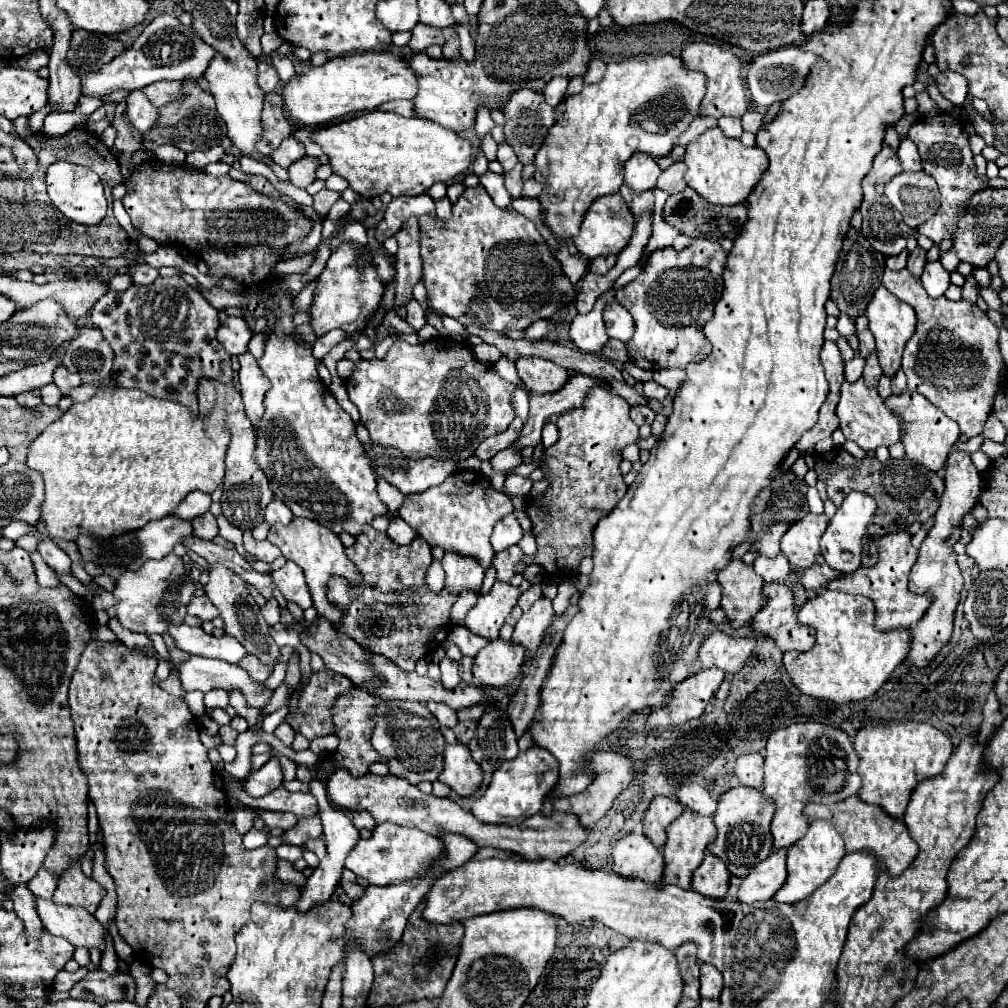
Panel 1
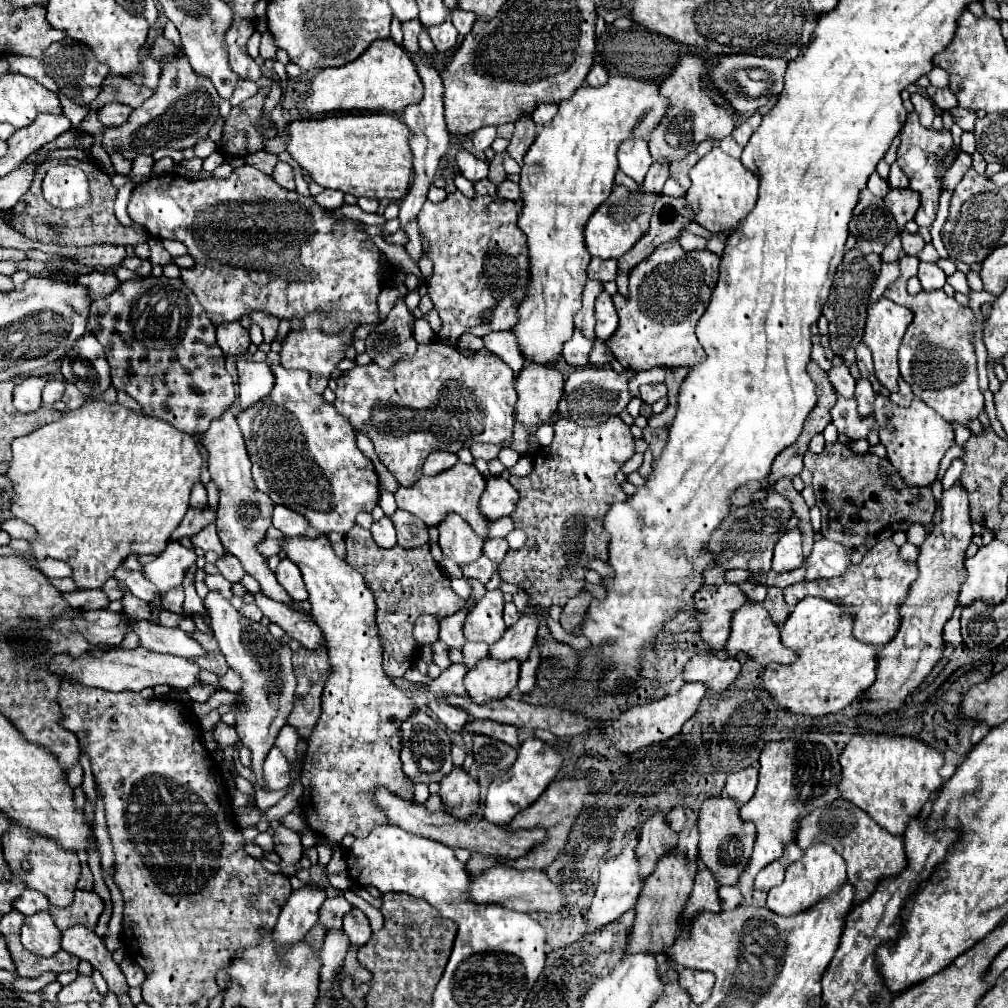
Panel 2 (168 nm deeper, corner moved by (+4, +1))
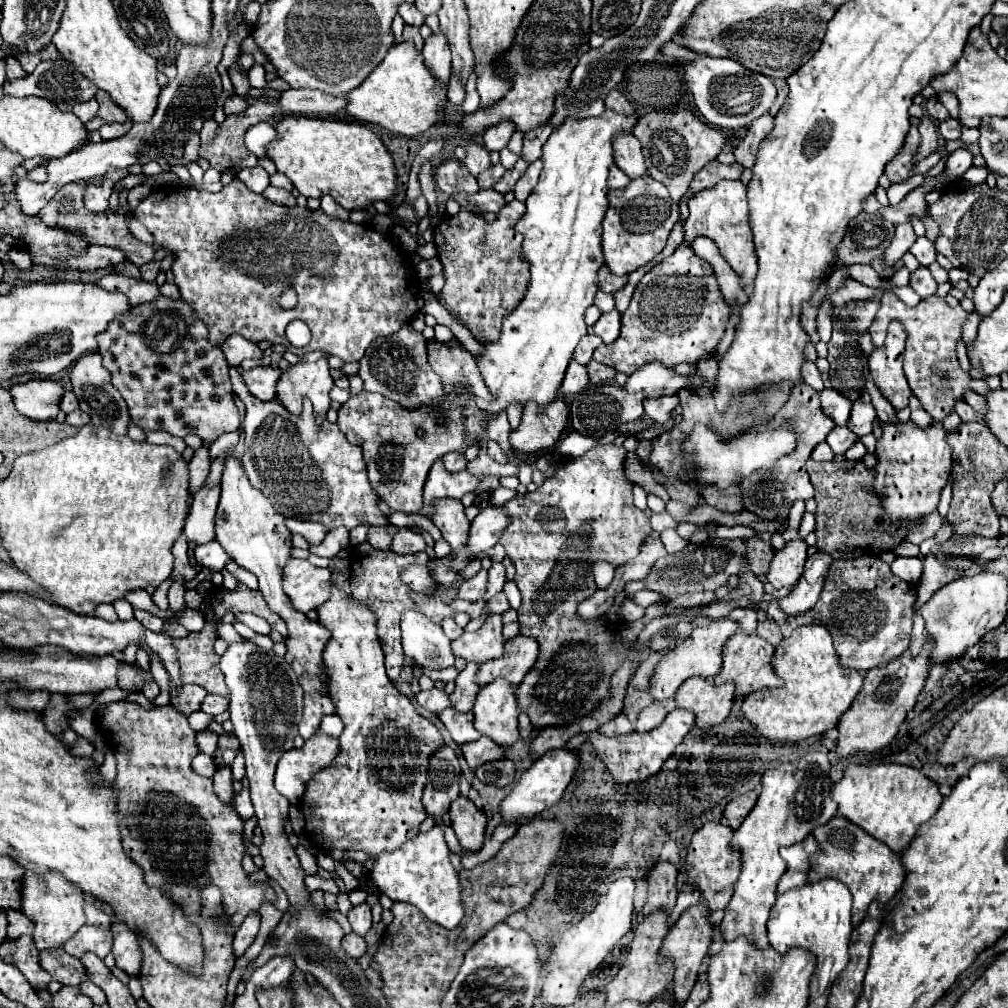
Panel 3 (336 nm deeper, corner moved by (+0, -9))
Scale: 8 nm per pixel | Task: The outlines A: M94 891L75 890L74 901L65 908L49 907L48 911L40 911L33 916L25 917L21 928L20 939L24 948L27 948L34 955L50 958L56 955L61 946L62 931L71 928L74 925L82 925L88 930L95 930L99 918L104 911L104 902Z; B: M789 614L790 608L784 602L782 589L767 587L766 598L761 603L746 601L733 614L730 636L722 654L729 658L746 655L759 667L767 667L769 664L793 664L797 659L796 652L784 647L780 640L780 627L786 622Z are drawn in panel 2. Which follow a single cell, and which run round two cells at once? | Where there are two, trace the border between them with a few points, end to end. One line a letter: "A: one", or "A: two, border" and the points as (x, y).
A: two, border (47, 911), (53, 921), (61, 931)
B: two, border (761, 603), (769, 617), (779, 627)

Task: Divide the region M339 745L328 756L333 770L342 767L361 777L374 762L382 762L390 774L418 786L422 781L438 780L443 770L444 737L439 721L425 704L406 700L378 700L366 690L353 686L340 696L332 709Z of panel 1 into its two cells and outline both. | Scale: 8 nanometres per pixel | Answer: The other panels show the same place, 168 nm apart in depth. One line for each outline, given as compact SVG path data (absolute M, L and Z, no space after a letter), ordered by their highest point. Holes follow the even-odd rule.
M353 686L352 689L340 696L332 709L335 735L339 737L339 745L328 756L333 764L333 770L342 767L353 773L354 777L361 777L369 773L369 767L374 762L381 762L378 752L371 744L371 734L374 728L372 721L373 707L379 700L366 690Z
M379 700L373 707L374 728L371 744L381 762L386 764L390 774L418 786L422 781L438 780L443 770L444 737L439 721L425 707L425 704L406 700Z

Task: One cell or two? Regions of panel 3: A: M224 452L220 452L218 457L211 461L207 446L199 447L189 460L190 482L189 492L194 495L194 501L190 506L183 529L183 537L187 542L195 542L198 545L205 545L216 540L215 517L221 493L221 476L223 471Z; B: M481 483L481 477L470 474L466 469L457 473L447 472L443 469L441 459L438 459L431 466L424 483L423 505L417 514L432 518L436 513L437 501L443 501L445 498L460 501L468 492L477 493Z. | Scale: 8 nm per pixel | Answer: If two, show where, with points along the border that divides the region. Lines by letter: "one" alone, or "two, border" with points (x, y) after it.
A: two, border (211, 461), (205, 483), (194, 495)
B: one

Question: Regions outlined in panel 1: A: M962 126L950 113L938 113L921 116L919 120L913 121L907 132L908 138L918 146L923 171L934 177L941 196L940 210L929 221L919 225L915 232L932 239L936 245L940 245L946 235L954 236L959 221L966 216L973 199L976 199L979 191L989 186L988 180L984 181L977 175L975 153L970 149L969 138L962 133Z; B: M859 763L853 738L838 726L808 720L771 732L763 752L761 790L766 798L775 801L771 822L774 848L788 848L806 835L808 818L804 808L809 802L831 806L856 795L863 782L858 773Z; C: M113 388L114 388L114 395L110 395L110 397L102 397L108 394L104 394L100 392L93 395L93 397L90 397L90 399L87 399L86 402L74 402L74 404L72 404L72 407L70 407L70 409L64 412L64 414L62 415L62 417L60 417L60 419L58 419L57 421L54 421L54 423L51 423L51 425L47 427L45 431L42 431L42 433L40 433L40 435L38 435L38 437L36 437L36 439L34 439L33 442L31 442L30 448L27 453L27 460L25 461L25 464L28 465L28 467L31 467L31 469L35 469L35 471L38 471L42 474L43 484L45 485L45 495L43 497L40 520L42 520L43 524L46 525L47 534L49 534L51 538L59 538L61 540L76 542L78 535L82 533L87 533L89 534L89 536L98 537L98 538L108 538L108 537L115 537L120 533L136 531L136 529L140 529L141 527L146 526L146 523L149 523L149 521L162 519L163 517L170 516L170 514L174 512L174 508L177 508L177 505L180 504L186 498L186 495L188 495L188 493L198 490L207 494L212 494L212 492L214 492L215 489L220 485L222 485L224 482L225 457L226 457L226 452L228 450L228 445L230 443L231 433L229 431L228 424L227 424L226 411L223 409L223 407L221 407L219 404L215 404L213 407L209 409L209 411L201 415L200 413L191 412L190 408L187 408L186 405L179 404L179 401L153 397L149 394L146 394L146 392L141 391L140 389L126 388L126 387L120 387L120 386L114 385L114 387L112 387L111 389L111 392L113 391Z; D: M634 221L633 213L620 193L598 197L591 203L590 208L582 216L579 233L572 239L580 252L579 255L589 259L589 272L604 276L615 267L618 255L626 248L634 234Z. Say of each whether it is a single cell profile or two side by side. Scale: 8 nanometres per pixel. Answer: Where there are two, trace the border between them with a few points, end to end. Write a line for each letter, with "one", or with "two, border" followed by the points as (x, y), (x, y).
A: one
B: one
C: one
D: two, border (617, 255), (614, 253), (598, 255), (589, 260)

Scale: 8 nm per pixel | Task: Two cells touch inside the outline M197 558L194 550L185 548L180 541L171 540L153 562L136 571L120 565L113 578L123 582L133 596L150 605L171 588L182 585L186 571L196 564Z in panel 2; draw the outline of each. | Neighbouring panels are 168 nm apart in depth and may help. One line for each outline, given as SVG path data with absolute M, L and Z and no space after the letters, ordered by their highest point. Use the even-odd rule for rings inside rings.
M171 540L162 554L140 570L145 578L156 585L161 596L171 588L182 585L186 571L196 564L197 558L194 550L185 548L180 541Z
M120 565L114 571L113 578L119 582L123 582L133 596L149 605L159 598L156 585L145 578L140 569L130 571L124 568L123 565Z

